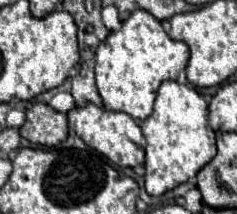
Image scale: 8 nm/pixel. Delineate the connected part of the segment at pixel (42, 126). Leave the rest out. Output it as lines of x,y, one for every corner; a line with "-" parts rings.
34,102
26,110
26,122
20,134
40,146
56,146
68,136
68,120
64,112
50,108
44,102

